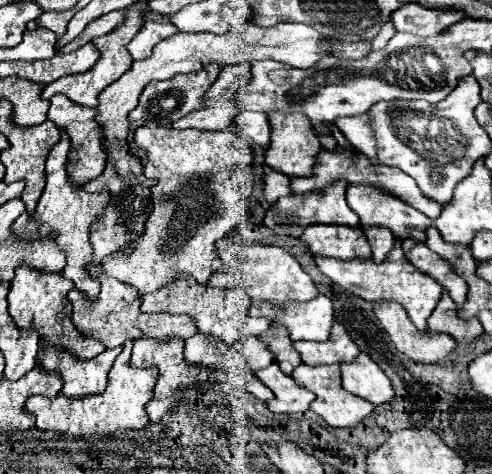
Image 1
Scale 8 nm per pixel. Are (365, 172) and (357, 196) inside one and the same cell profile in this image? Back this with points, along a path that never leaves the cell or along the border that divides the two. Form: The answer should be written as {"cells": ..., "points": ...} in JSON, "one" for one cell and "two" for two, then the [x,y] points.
{"cells":"two","points":[[348,185],[372,186],[377,190],[388,192],[396,197],[396,199],[401,199],[416,211],[420,211],[421,214],[433,220]]}

